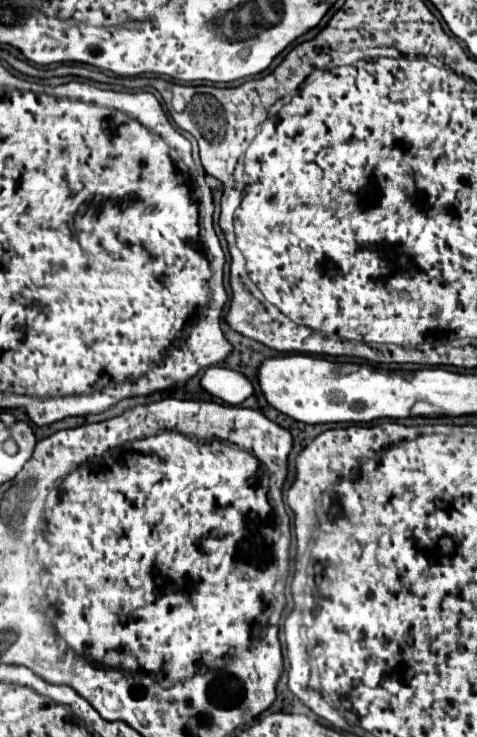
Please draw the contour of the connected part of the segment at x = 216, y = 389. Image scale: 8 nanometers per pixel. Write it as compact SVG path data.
M210 367L202 375L202 387L222 401L230 405L240 405L244 399L248 399L254 393L254 387L250 379L234 369L224 367Z

